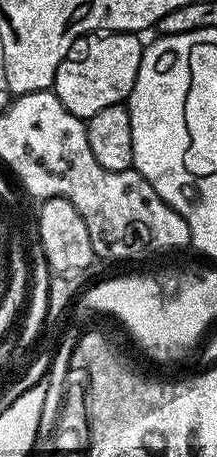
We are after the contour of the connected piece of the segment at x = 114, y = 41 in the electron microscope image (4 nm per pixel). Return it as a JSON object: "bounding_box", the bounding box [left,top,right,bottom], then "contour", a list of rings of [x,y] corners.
{"bounding_box":[55,31,144,120],"contour":[[[109,31],[82,35],[65,53],[55,74],[55,96],[78,119],[86,120],[109,105],[123,103],[130,96],[139,76],[144,40],[129,31]]]}

